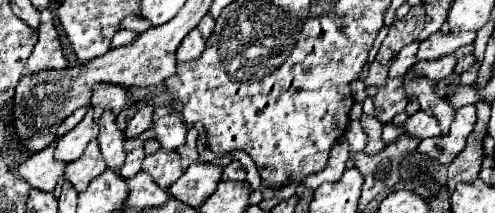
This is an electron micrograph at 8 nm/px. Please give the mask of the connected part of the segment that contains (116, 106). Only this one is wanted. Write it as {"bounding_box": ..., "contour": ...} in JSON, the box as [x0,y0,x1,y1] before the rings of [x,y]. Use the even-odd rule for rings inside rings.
{"bounding_box":[92,84,128,120],"contour":[[[96,84],[92,94],[92,110],[94,118],[98,120],[104,112],[112,112],[114,116],[120,116],[120,112],[128,104],[128,92],[120,86],[108,86],[108,84]]]}

